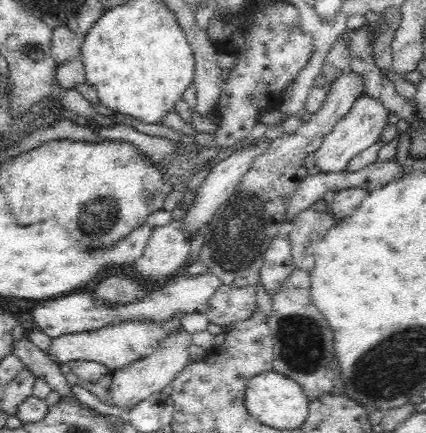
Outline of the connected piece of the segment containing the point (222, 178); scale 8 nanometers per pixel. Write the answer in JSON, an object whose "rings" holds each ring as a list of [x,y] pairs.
{"rings":[[[260,139],[254,141],[259,143],[253,147],[245,147],[215,164],[211,172],[197,188],[197,196],[194,198],[194,205],[187,211],[185,218],[182,218],[182,223],[186,231],[190,232],[191,237],[195,236],[197,230],[205,230],[206,225],[211,222],[213,216],[215,216],[215,213],[219,210],[220,205],[225,203],[235,192],[239,181],[247,174],[255,156],[261,154],[269,142],[269,140],[267,140],[267,142],[260,142]]]}

